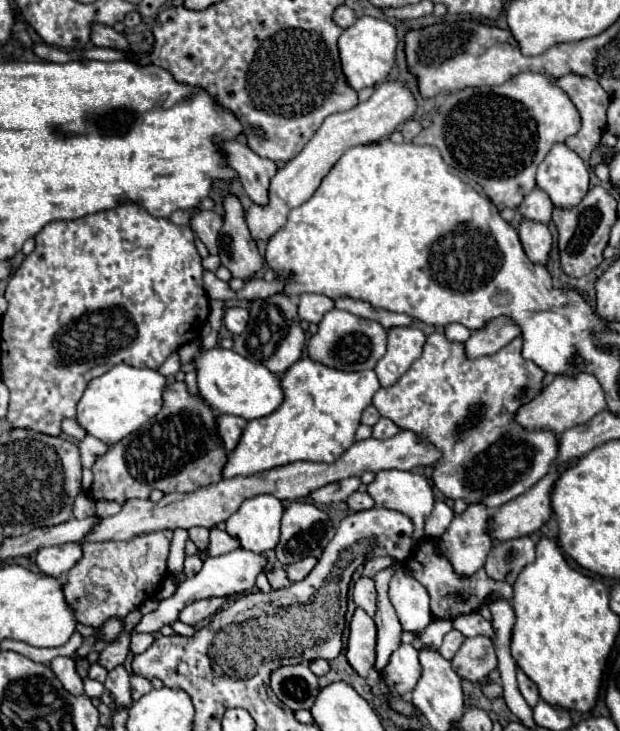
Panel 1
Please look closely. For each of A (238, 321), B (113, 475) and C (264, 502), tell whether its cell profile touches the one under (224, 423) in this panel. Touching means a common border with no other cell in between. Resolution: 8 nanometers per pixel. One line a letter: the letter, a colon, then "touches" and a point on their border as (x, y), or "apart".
A: apart
B: touches (218, 435)
C: apart

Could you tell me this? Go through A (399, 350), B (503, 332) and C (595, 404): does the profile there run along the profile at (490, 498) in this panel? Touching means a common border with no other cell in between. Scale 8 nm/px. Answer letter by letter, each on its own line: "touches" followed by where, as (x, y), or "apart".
A: touches (410, 366)
B: touches (486, 355)
C: touches (527, 429)

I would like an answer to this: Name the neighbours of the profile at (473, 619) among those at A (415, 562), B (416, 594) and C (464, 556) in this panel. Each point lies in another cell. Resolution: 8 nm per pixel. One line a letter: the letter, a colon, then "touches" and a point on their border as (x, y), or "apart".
A: touches (464, 613)
B: apart
C: apart

